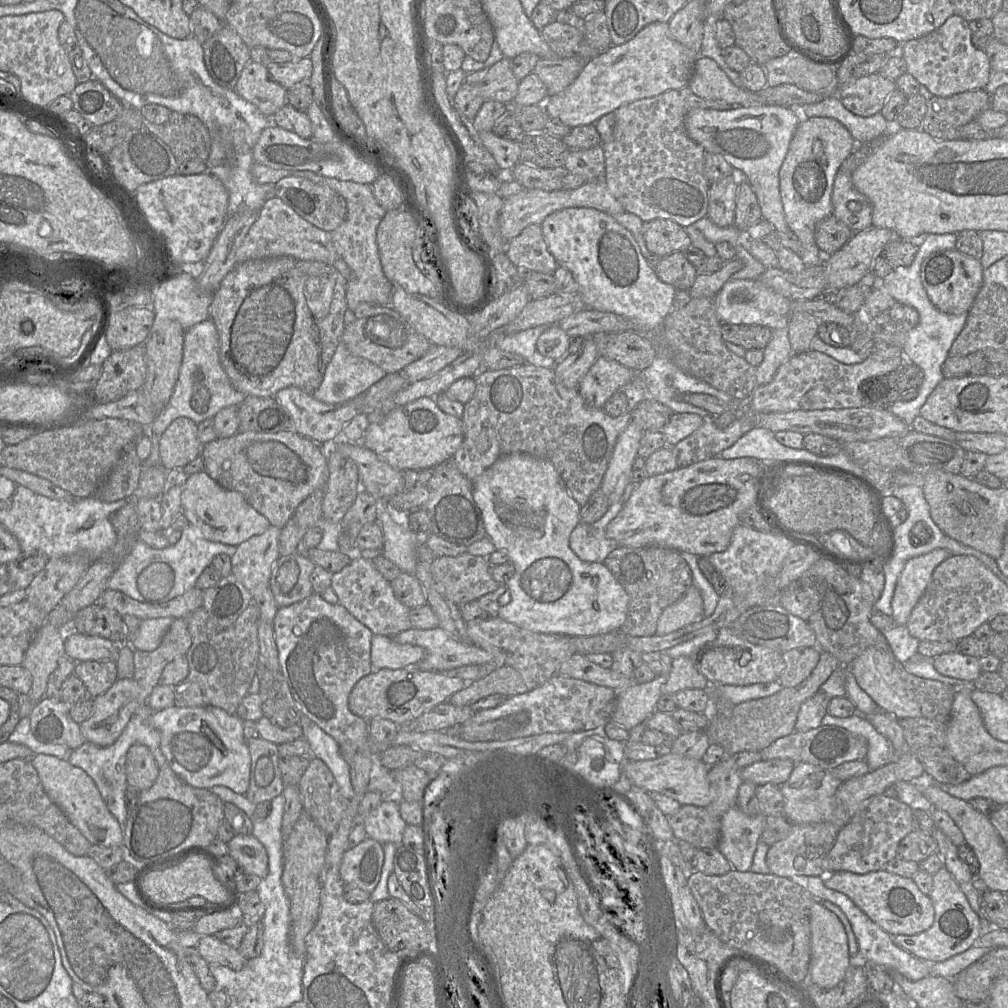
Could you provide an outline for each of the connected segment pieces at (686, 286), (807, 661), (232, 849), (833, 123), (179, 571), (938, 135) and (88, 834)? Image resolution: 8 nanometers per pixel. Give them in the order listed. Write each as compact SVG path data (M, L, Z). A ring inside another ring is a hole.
M681 251L661 257L654 271L662 282L672 285L678 292L689 291L698 275Z
M801 647L782 654L785 669L779 677L783 687L795 687L805 681L817 666L821 651L818 647Z
M235 835L227 845L228 854L241 865L246 874L259 879L268 875L267 851L253 835Z
M826 117L803 118L790 141L779 171L779 189L787 226L801 243L800 257L805 267L814 267L824 261L815 242L815 227L833 214L835 177L857 146L851 133L839 121Z
M189 524L182 530L179 541L164 549L154 549L137 540L108 580L107 589L120 591L141 603L163 604L195 587L198 577L205 568L212 565L215 556L226 554L231 557L236 550L237 546L204 539Z
M985 90L958 93L950 97L934 96L927 102L921 130L937 140L956 140L960 129L990 107L991 95Z
M34 754L31 762L40 783L51 799L65 814L70 823L91 843L100 847L121 846L123 834L118 821L108 810L94 781L81 768L53 755Z

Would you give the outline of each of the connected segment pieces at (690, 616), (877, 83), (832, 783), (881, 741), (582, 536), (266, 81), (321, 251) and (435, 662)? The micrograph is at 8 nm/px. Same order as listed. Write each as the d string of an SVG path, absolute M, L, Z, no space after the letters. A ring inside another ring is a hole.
M691 585L678 601L662 611L655 635L663 636L675 632L703 618L703 599L700 591Z
M874 73L840 85L837 96L853 114L870 117L881 113L886 100L896 88L895 81Z
M796 763L789 778L779 786L784 797L783 815L792 824L831 820L835 810L835 794L841 783L830 770L809 763Z
M859 718L859 720L850 719L850 722L840 725L866 740L868 745L866 762L870 771L876 770L898 759L899 752L895 750L890 741L880 734L871 723L866 724Z
M629 483L617 503L610 504L606 513L592 524L579 523L572 531L569 545L576 556L584 562L603 563L619 544L606 536L607 525L620 512L637 484Z
M252 60L242 70L235 91L267 117L287 103L287 89L274 81L266 66Z
M277 196L267 200L257 220L250 227L236 252L236 264L247 260L260 260L289 256L299 260L319 261L328 264L339 258L332 242L331 232L317 228L300 217Z
M439 626L427 630L410 628L392 638L399 644L424 649L425 657L414 666L421 671L445 673L467 665L495 665L491 653L474 644L464 644L453 639Z

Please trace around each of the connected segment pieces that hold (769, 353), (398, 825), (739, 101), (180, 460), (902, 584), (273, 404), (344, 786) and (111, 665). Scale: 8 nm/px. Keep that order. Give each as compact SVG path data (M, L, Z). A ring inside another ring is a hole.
M788 328L772 330L771 340L763 351L763 361L756 367L757 386L769 383L778 368L793 354Z
M384 799L377 808L372 810L362 821L366 834L369 838L384 844L387 842L400 845L403 832L407 826L399 812L399 804L397 799Z
M702 56L695 62L688 87L706 100L720 100L739 107L764 105L759 95L736 87L714 60Z
M186 417L176 418L158 440L160 464L166 470L182 469L201 454L203 445L198 437L197 424Z
M938 548L906 562L891 602L894 624L906 625L912 610L925 593L935 568L950 556L949 550Z
M246 396L237 407L238 432L277 433L293 430L287 410L275 397Z
M302 715L300 726L303 730L303 738L309 743L311 756L326 764L341 794L350 801L354 796L354 790L349 765L341 755L338 743L304 715Z
M111 660L77 662L74 675L83 682L91 698L106 692L118 679L115 661Z

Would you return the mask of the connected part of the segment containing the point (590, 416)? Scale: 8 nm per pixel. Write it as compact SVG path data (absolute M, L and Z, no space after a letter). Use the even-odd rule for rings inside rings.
M524 364L501 370L484 369L475 376L474 395L464 405L464 439L453 456L461 474L474 481L500 456L526 453L550 461L570 495L581 507L585 505L600 488L617 438L632 421L632 413L612 418L602 409L587 406L577 389L567 388L556 380L553 369Z

